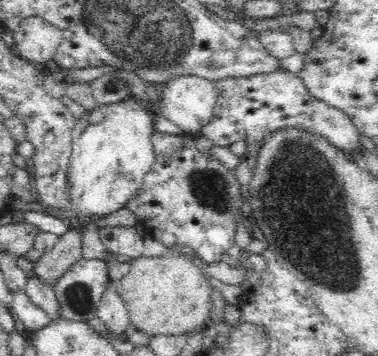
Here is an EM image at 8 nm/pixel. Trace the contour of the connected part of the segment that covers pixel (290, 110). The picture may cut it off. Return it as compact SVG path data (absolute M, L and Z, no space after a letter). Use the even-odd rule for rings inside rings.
M282 69L272 74L225 78L215 83L217 102L213 109L213 118L203 125L199 133L200 136L210 139L214 146L230 147L244 139L248 147L260 147L272 133L279 132L284 127L291 127L324 138L332 148L344 152L352 161L361 163L361 136L351 117L312 97L298 75Z

